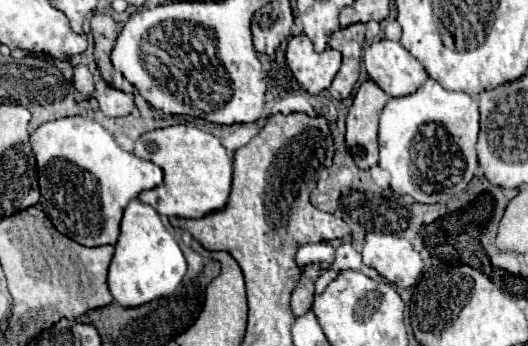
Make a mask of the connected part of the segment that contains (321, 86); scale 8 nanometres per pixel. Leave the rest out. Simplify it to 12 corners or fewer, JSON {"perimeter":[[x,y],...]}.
{"perimeter":[[299,34],[287,44],[287,66],[309,94],[331,86],[341,54],[319,54]]}

